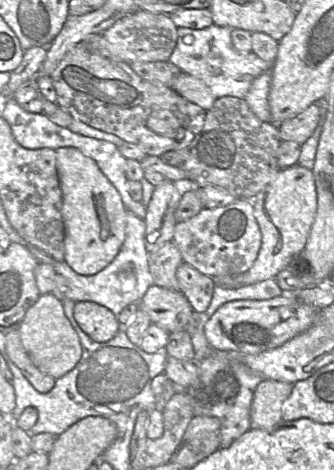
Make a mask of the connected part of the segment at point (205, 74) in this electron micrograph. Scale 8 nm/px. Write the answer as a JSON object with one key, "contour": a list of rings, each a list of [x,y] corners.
{"contour":[[[215,24],[204,29],[177,27],[176,46],[168,61],[181,72],[202,80],[216,99],[223,96],[244,99],[254,79],[264,72],[271,71],[274,62],[261,60],[252,51],[236,50],[231,41],[233,29]]]}

